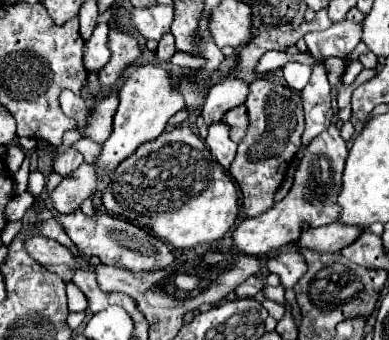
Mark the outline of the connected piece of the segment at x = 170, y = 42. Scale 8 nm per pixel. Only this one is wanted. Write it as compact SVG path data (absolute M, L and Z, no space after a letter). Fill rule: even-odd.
M166 33L166 35L158 41L158 47L156 47L156 51L154 51L154 57L156 57L156 61L164 63L164 61L170 61L174 53L176 53L176 47L174 47L174 35Z

